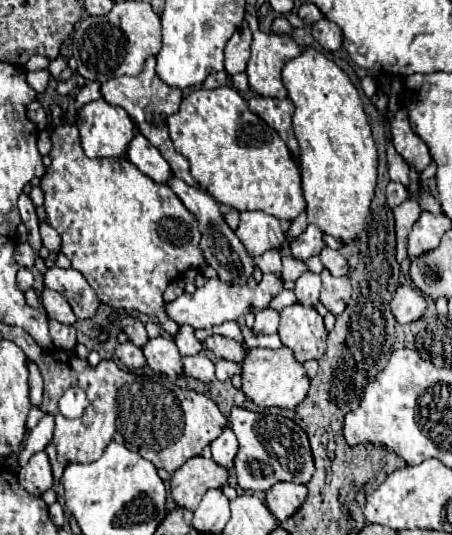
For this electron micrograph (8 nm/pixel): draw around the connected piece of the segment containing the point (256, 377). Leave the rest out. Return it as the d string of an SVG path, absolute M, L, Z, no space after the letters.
M282 346L278 350L252 348L246 360L242 362L242 390L256 406L296 408L306 398L308 386L310 386L310 380L306 376L306 370L294 358L294 352L288 346Z

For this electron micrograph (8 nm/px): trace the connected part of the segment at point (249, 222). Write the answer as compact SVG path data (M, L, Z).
M254 210L254 212L240 212L240 226L236 236L246 246L250 256L258 256L270 248L280 248L282 244L282 228L278 218Z

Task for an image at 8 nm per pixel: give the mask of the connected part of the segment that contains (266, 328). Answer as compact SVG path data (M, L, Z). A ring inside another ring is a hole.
M266 308L256 314L256 322L254 322L256 334L276 334L278 326L280 326L280 310Z

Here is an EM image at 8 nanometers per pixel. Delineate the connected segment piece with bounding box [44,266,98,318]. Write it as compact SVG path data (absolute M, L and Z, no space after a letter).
M52 266L44 274L44 284L46 284L46 288L64 294L78 318L94 316L94 312L98 308L96 292L90 288L90 284L84 280L84 276L78 274L78 270L72 270L72 268L62 270L58 266Z

